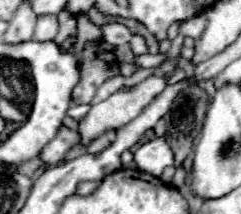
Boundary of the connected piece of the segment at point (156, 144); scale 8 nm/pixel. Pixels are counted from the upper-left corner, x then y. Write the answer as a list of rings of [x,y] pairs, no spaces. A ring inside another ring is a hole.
[[[167,136],[151,138],[149,142],[141,144],[133,154],[133,162],[141,172],[157,178],[167,166],[175,166],[175,156],[167,142]]]

